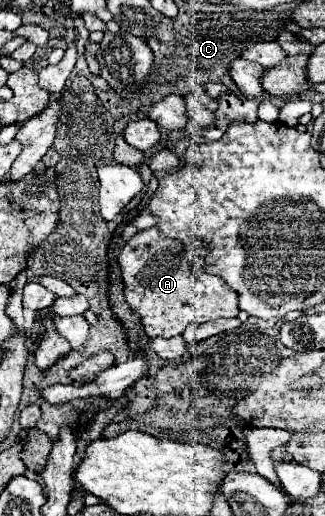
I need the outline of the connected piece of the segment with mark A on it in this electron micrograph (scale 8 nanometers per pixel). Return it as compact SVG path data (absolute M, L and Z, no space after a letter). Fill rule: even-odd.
M145 229L133 235L117 255L121 281L125 285L125 301L131 311L139 315L147 337L175 337L183 335L189 323L207 323L221 317L237 317L239 297L219 279L205 271L195 271L185 257L183 247L173 239L159 237L159 231Z

